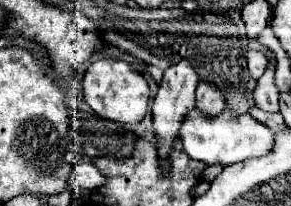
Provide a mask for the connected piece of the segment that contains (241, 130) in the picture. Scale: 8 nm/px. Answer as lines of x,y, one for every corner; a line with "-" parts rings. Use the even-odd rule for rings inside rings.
193,108
181,120
179,140
183,144
183,150
191,158
201,160
205,164
217,164
219,162
225,166
225,164
233,164
233,162
241,162
247,158
267,154
273,146
273,132
249,114
235,114
233,110
225,108
217,116
207,116
199,108

